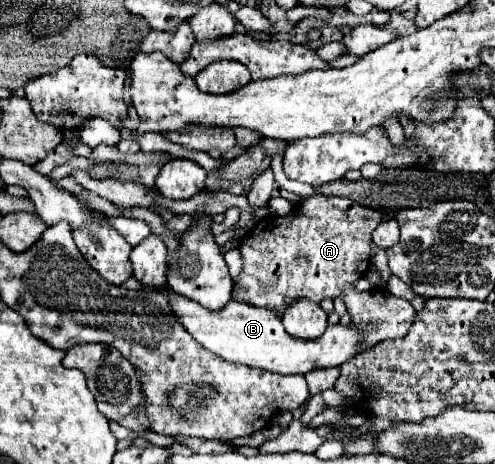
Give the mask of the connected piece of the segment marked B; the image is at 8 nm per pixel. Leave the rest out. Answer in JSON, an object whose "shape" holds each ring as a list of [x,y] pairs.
{"shape":[[[168,291],[168,297],[172,311],[174,315],[178,315],[182,327],[186,327],[186,331],[208,351],[232,363],[260,367],[278,375],[304,375],[314,369],[340,367],[364,353],[364,331],[358,331],[354,323],[328,325],[324,335],[320,335],[318,339],[294,339],[288,331],[284,331],[278,311],[268,311],[268,307],[254,307],[248,303],[230,301],[220,311],[208,311],[196,301],[184,299],[182,295],[176,295],[172,291]]]}

